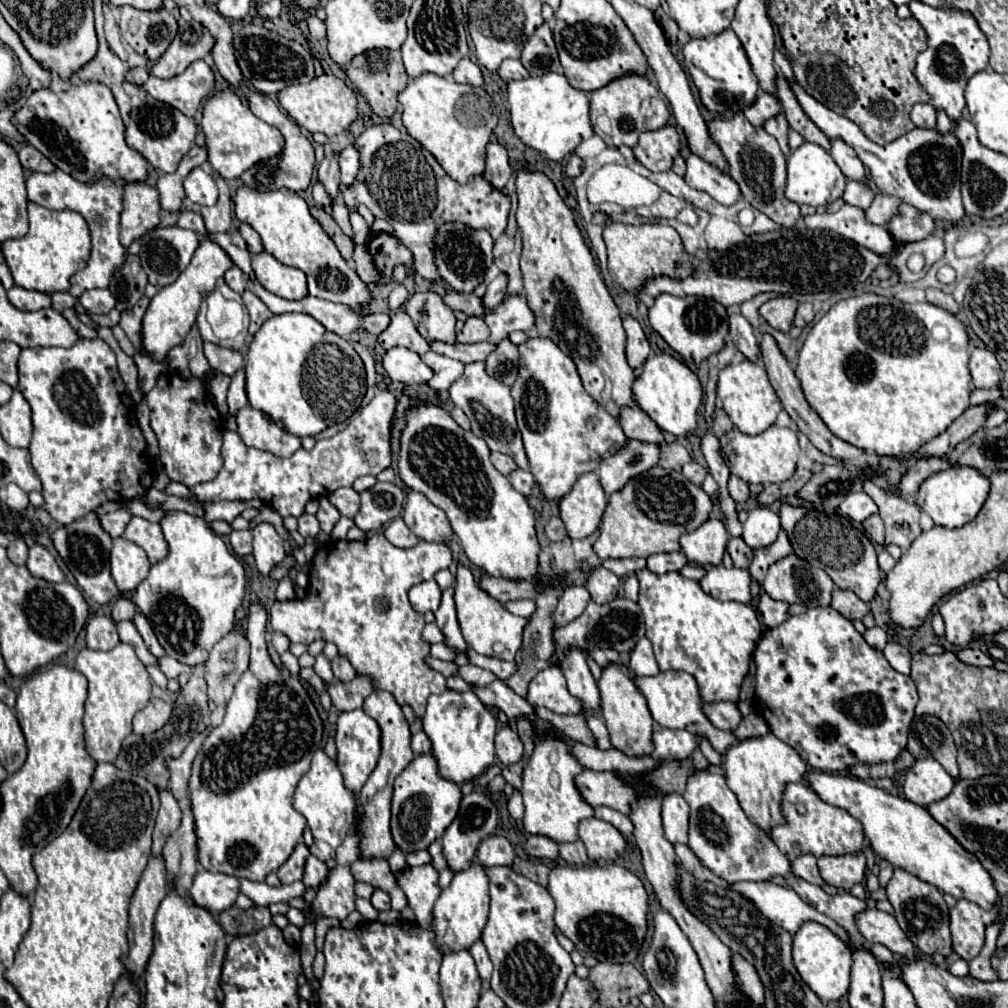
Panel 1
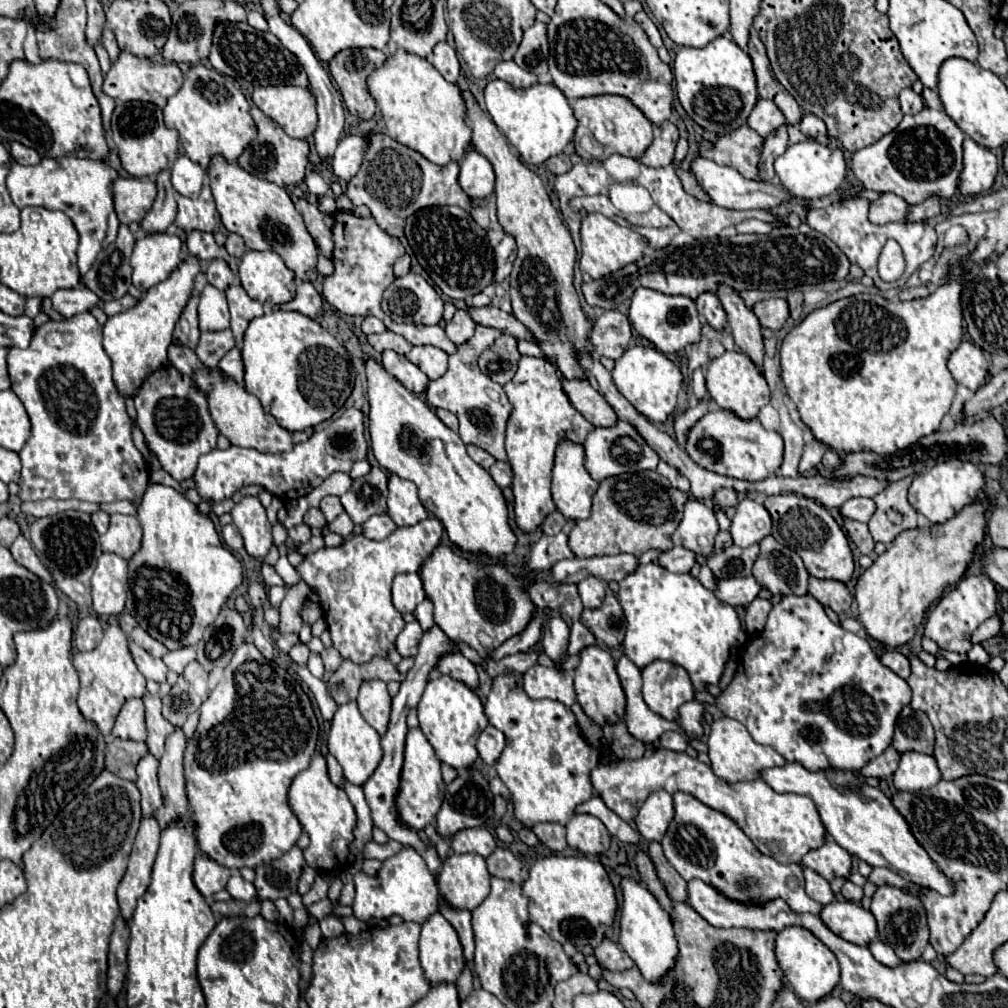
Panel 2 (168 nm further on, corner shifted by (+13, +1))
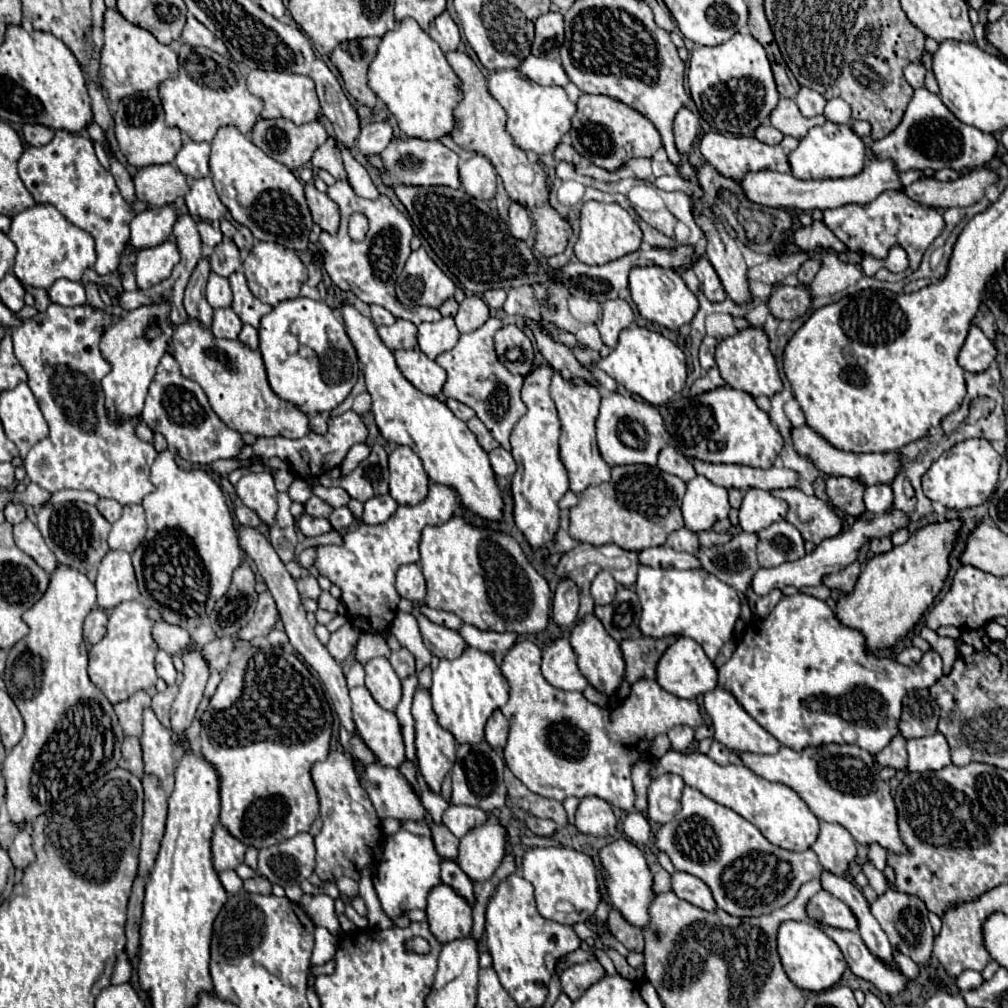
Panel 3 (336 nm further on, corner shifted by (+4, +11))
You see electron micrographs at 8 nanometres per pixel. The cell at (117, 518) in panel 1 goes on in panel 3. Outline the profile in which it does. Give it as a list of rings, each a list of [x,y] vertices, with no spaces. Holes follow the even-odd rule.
[[[99,499],[95,507],[99,509],[99,513],[101,513],[109,523],[117,521],[117,517],[121,517],[121,509],[123,509],[123,507],[121,507],[117,501],[113,501],[113,499]]]

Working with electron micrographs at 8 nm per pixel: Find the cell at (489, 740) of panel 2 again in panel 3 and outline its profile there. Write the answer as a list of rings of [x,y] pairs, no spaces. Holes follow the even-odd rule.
[[[497,709],[487,725],[485,725],[485,741],[493,747],[493,749],[503,749],[505,747],[505,741],[507,741],[507,735],[509,735],[509,721],[503,717],[503,713]]]

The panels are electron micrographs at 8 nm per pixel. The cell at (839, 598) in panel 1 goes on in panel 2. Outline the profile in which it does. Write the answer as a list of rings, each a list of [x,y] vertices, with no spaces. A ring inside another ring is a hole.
[[[810,577],[810,585],[808,585],[808,593],[824,607],[830,607],[834,613],[842,615],[846,611],[850,611],[852,607],[852,595],[848,593],[848,587],[840,581],[832,581],[832,579],[814,579]]]

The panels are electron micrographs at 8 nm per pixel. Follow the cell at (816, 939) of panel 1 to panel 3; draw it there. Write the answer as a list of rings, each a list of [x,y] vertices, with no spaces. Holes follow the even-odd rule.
[[[785,921],[779,927],[777,933],[777,953],[781,957],[783,969],[787,973],[787,977],[805,991],[825,991],[829,987],[833,987],[847,963],[845,957],[841,953],[841,949],[837,947],[837,943],[833,939],[829,939],[819,927],[815,927],[809,921]]]

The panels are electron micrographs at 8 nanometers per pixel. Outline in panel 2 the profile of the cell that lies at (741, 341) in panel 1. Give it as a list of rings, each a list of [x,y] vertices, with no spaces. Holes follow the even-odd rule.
[[[704,293],[696,299],[696,307],[698,313],[706,319],[706,323],[716,329],[716,331],[724,331],[728,329],[728,317],[724,315],[724,307],[720,307],[720,299],[716,299],[716,295],[712,293]]]

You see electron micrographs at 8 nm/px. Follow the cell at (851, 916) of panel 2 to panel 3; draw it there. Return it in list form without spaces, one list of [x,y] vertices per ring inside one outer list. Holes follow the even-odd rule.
[[[827,891],[815,893],[809,899],[805,913],[807,913],[809,921],[817,927],[829,925],[835,929],[851,929],[851,931],[857,929],[857,919],[849,911],[849,907],[845,903],[841,903],[839,899],[835,899],[833,895],[829,895]]]

